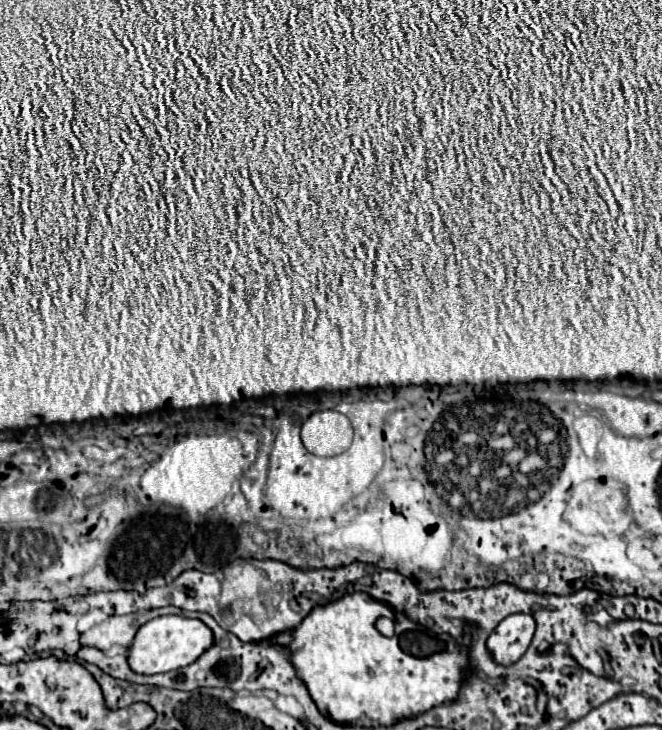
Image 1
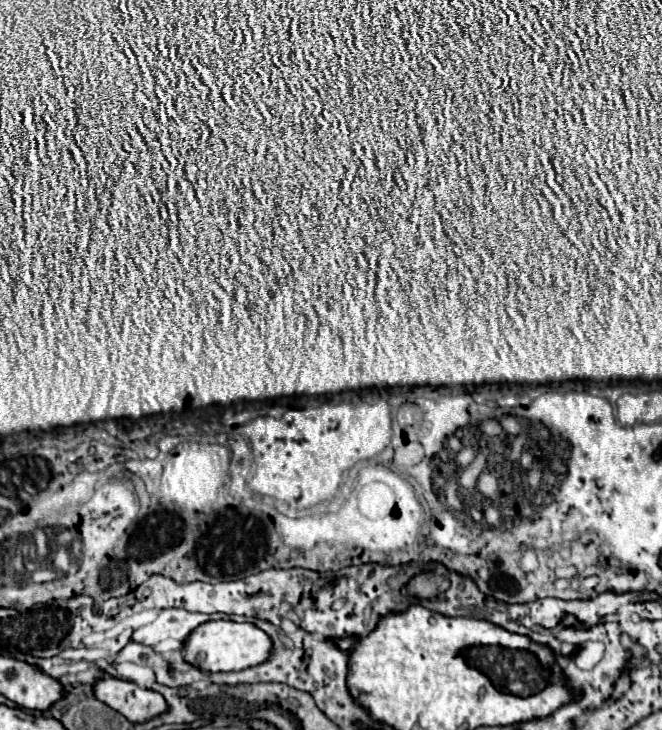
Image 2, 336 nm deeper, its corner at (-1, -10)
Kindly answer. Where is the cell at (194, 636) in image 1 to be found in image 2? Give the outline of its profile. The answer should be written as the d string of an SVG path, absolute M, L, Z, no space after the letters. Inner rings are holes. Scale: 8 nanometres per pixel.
M206 621L198 625L184 643L184 661L214 673L214 671L242 671L246 667L258 665L268 659L272 641L252 623L234 623L234 621Z

